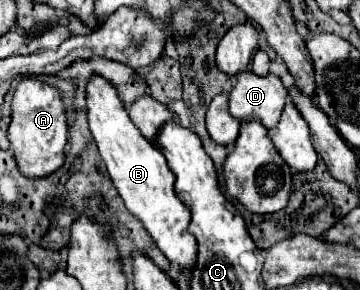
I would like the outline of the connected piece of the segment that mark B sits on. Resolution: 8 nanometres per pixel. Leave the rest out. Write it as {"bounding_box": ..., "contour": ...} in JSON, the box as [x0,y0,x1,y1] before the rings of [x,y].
{"bounding_box":[85,74,197,270],"contour":[[[93,74],[85,88],[85,100],[93,140],[127,210],[143,222],[145,230],[153,236],[157,248],[167,256],[167,260],[177,262],[181,270],[191,268],[197,256],[197,240],[189,232],[189,210],[175,196],[175,176],[169,170],[165,156],[141,136],[135,124],[131,124],[117,88],[107,78]]]}

